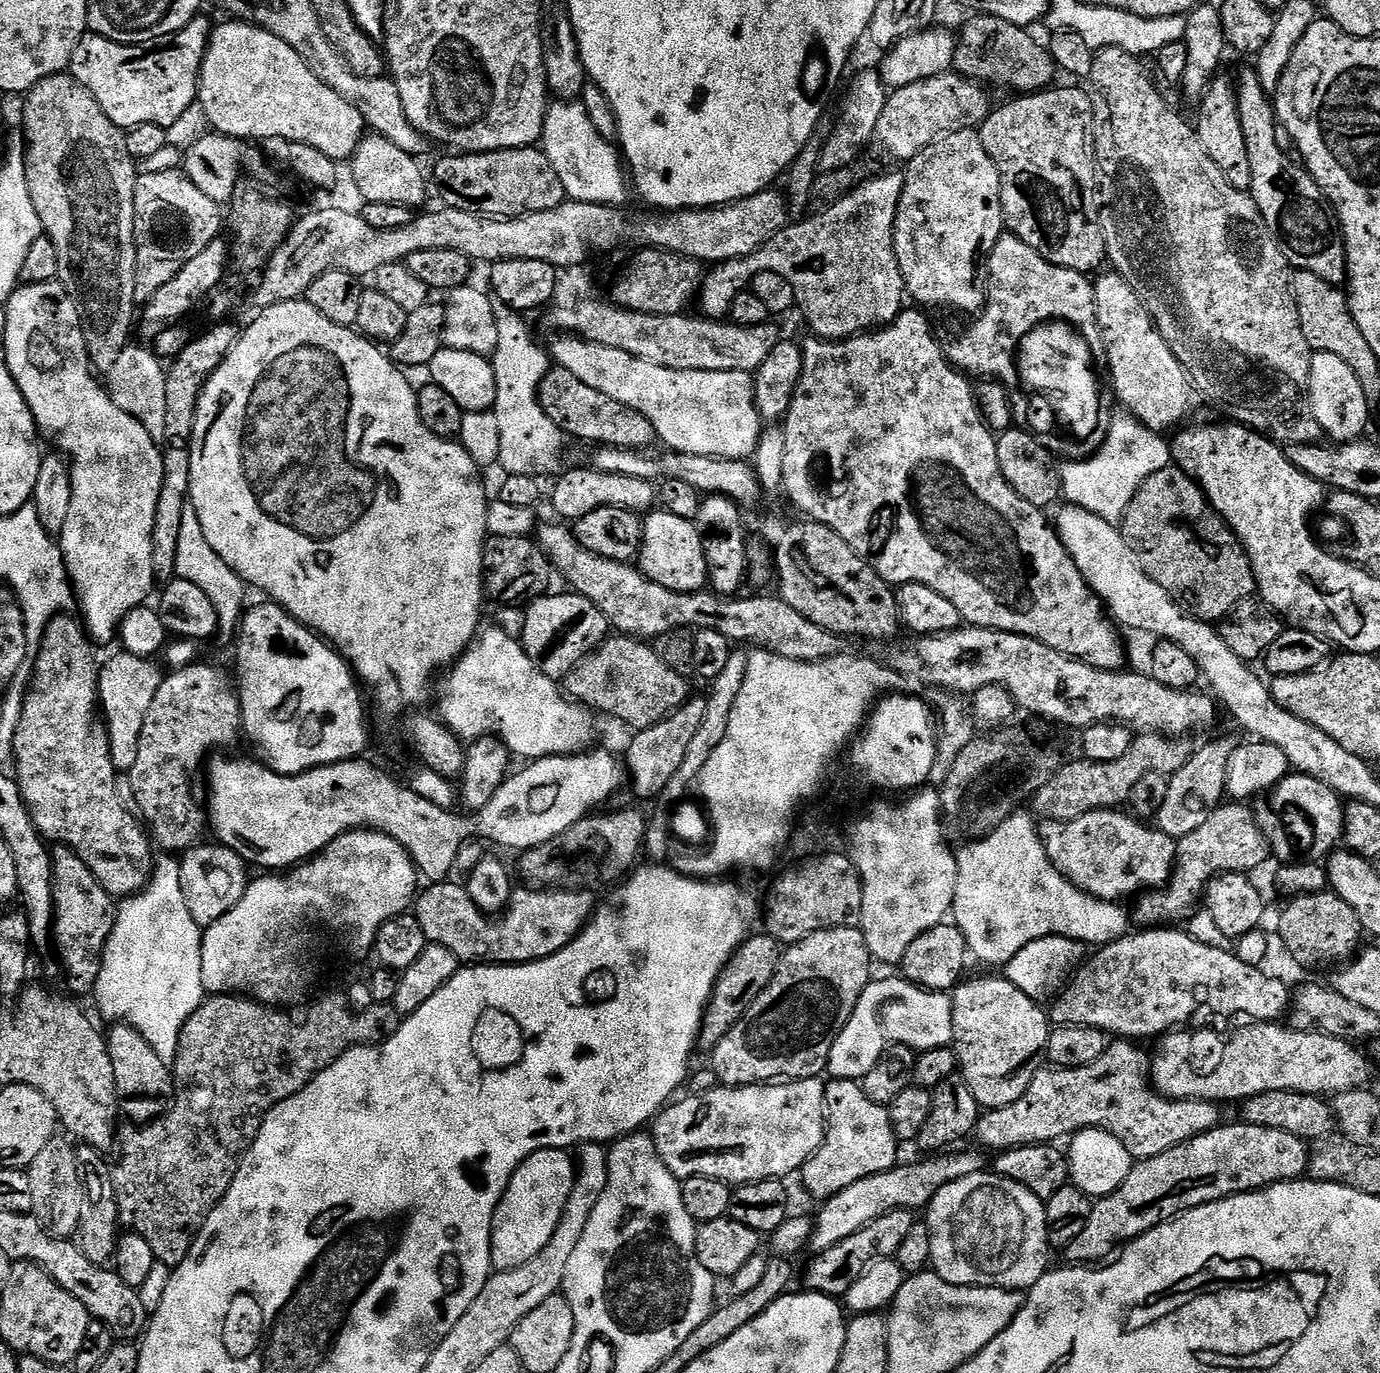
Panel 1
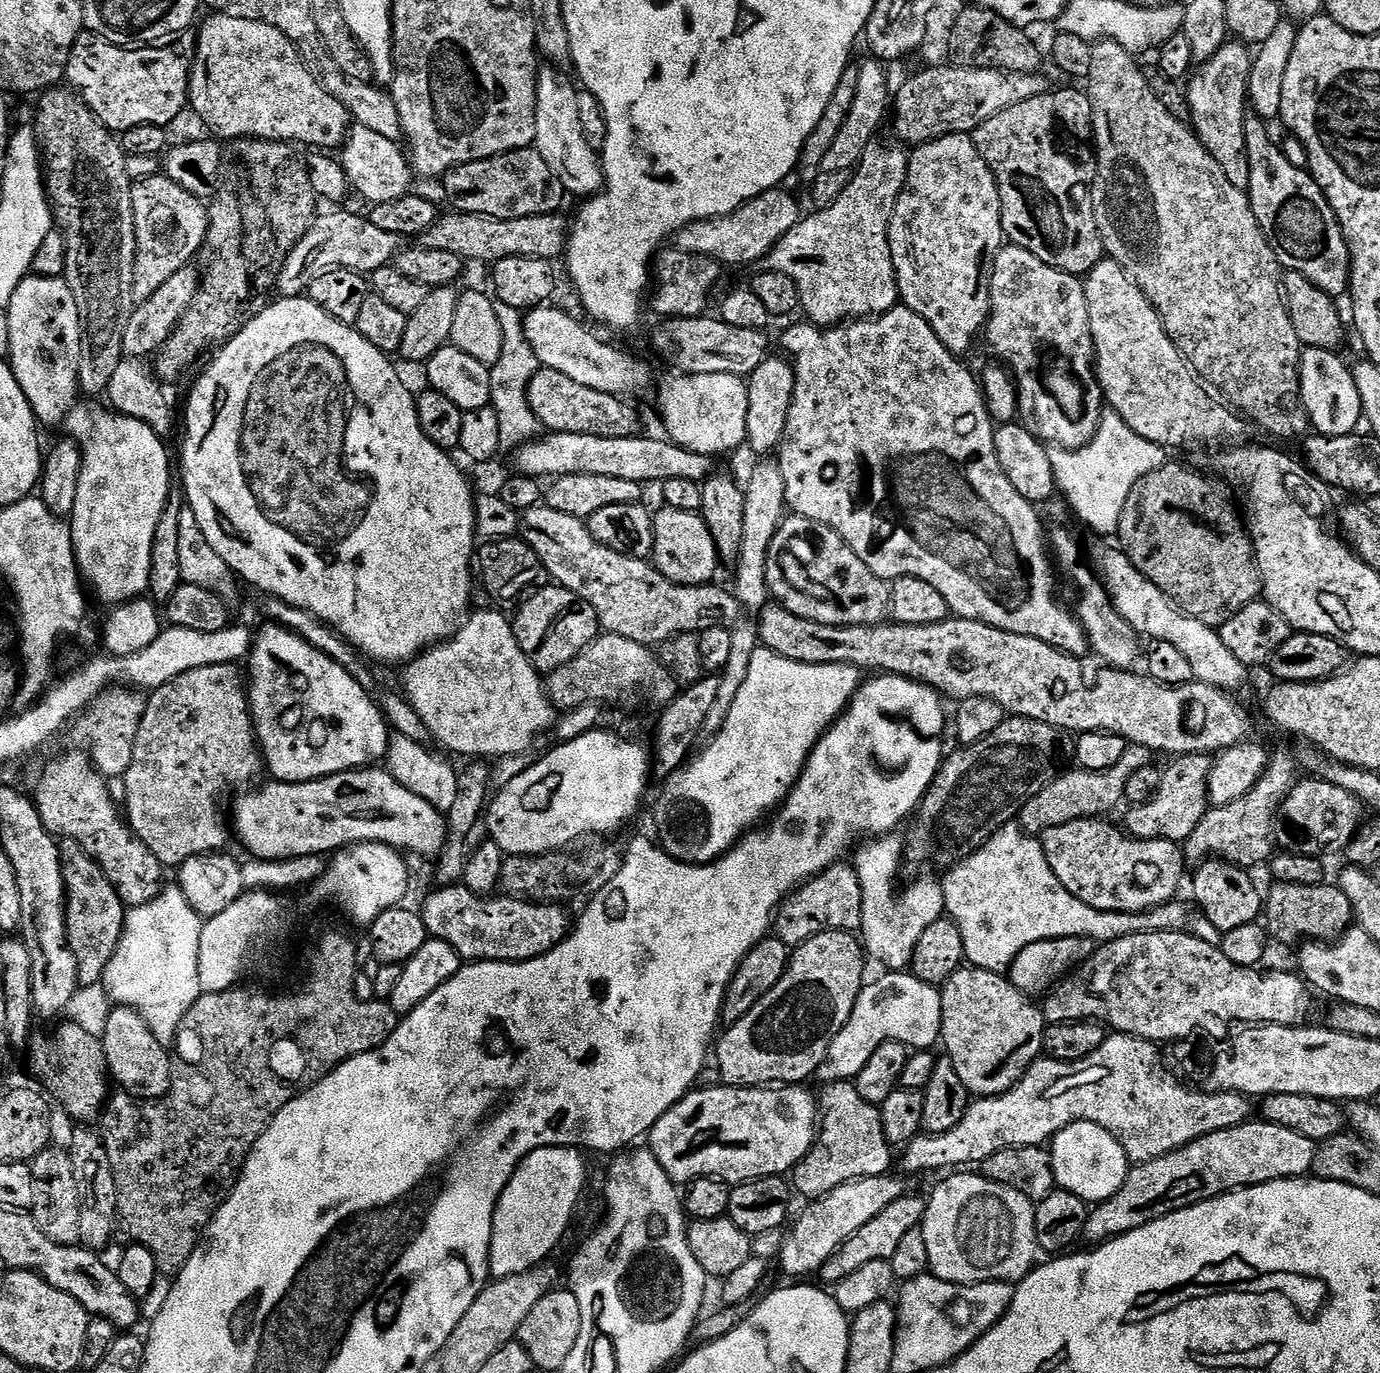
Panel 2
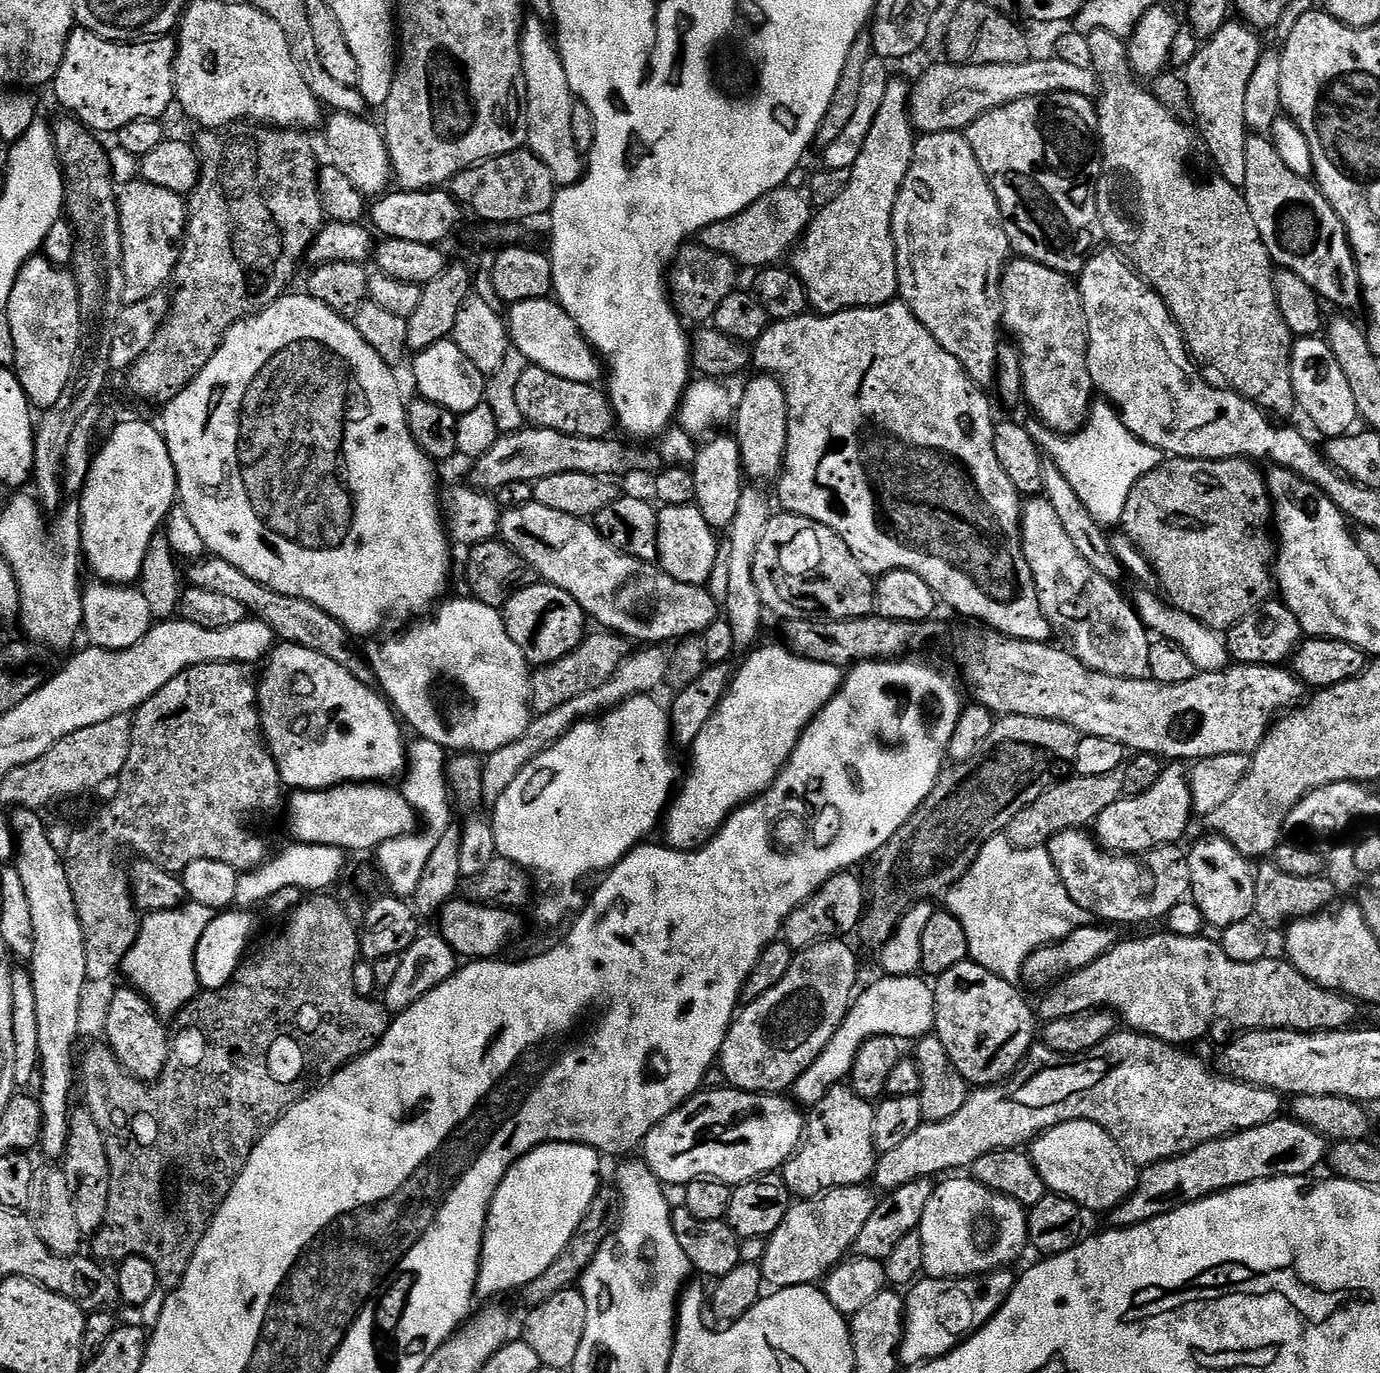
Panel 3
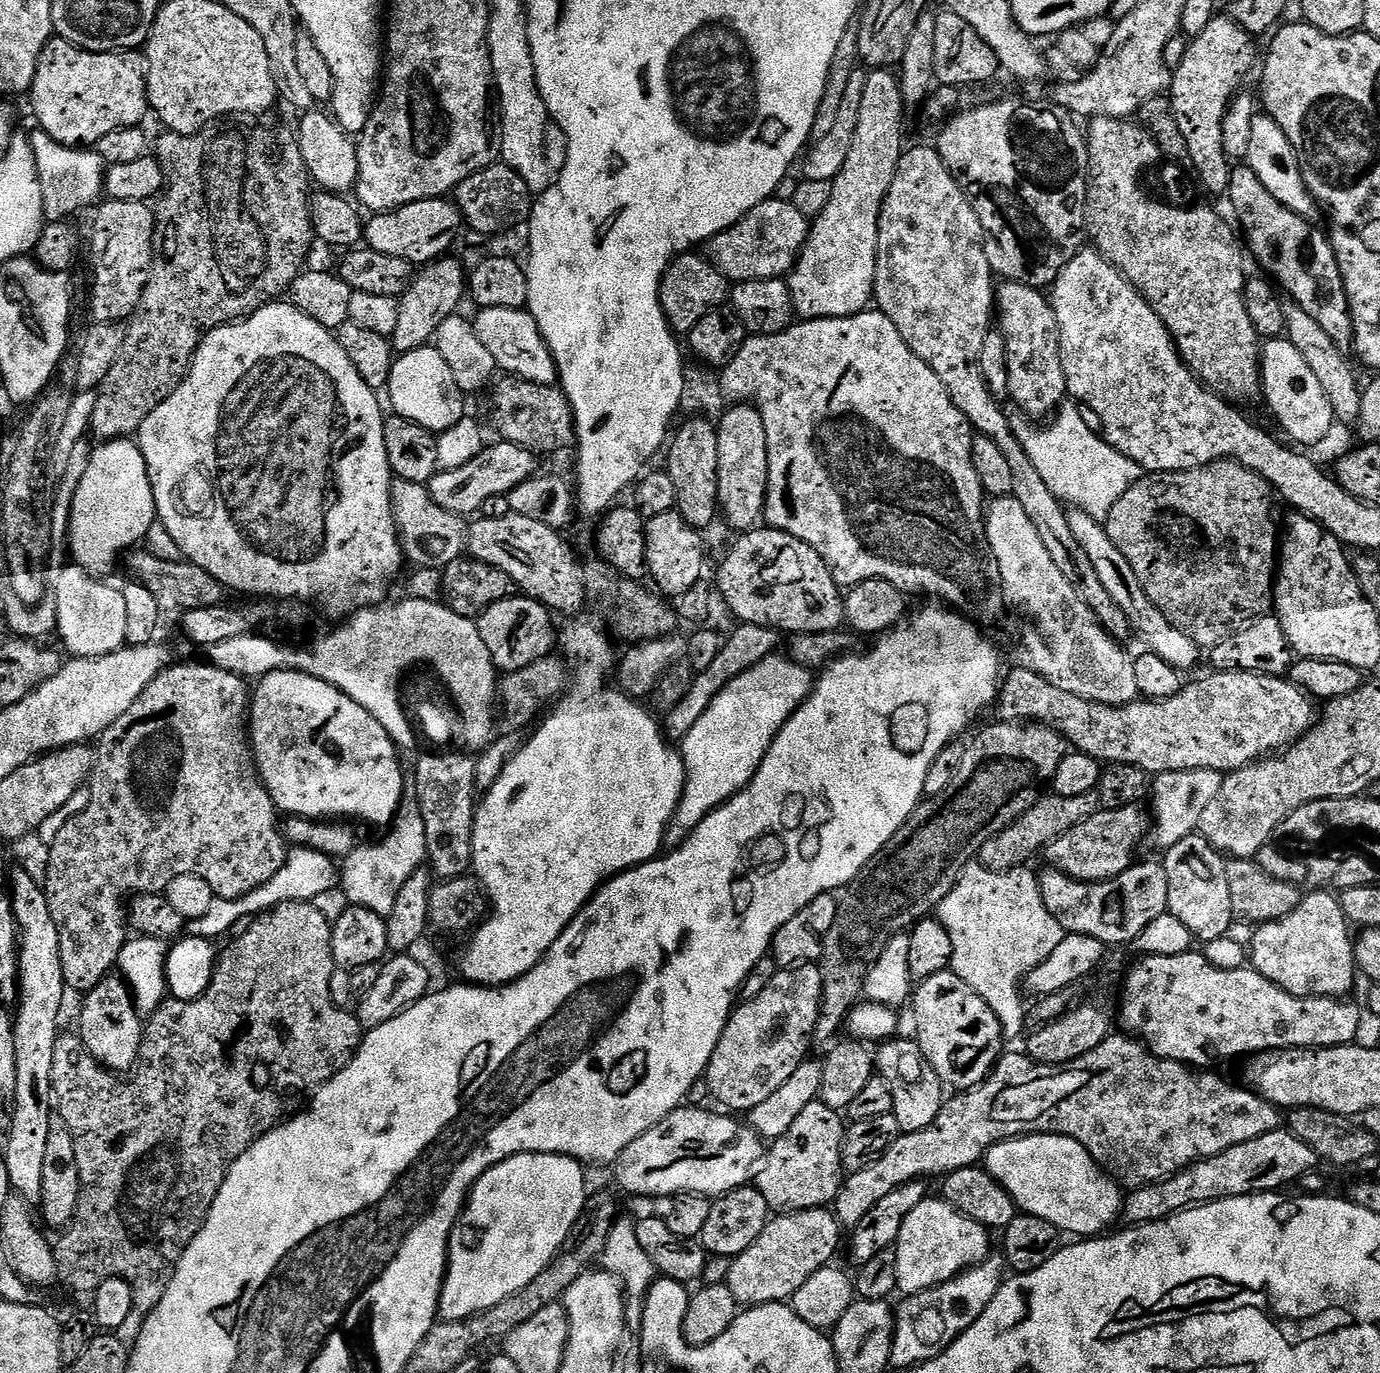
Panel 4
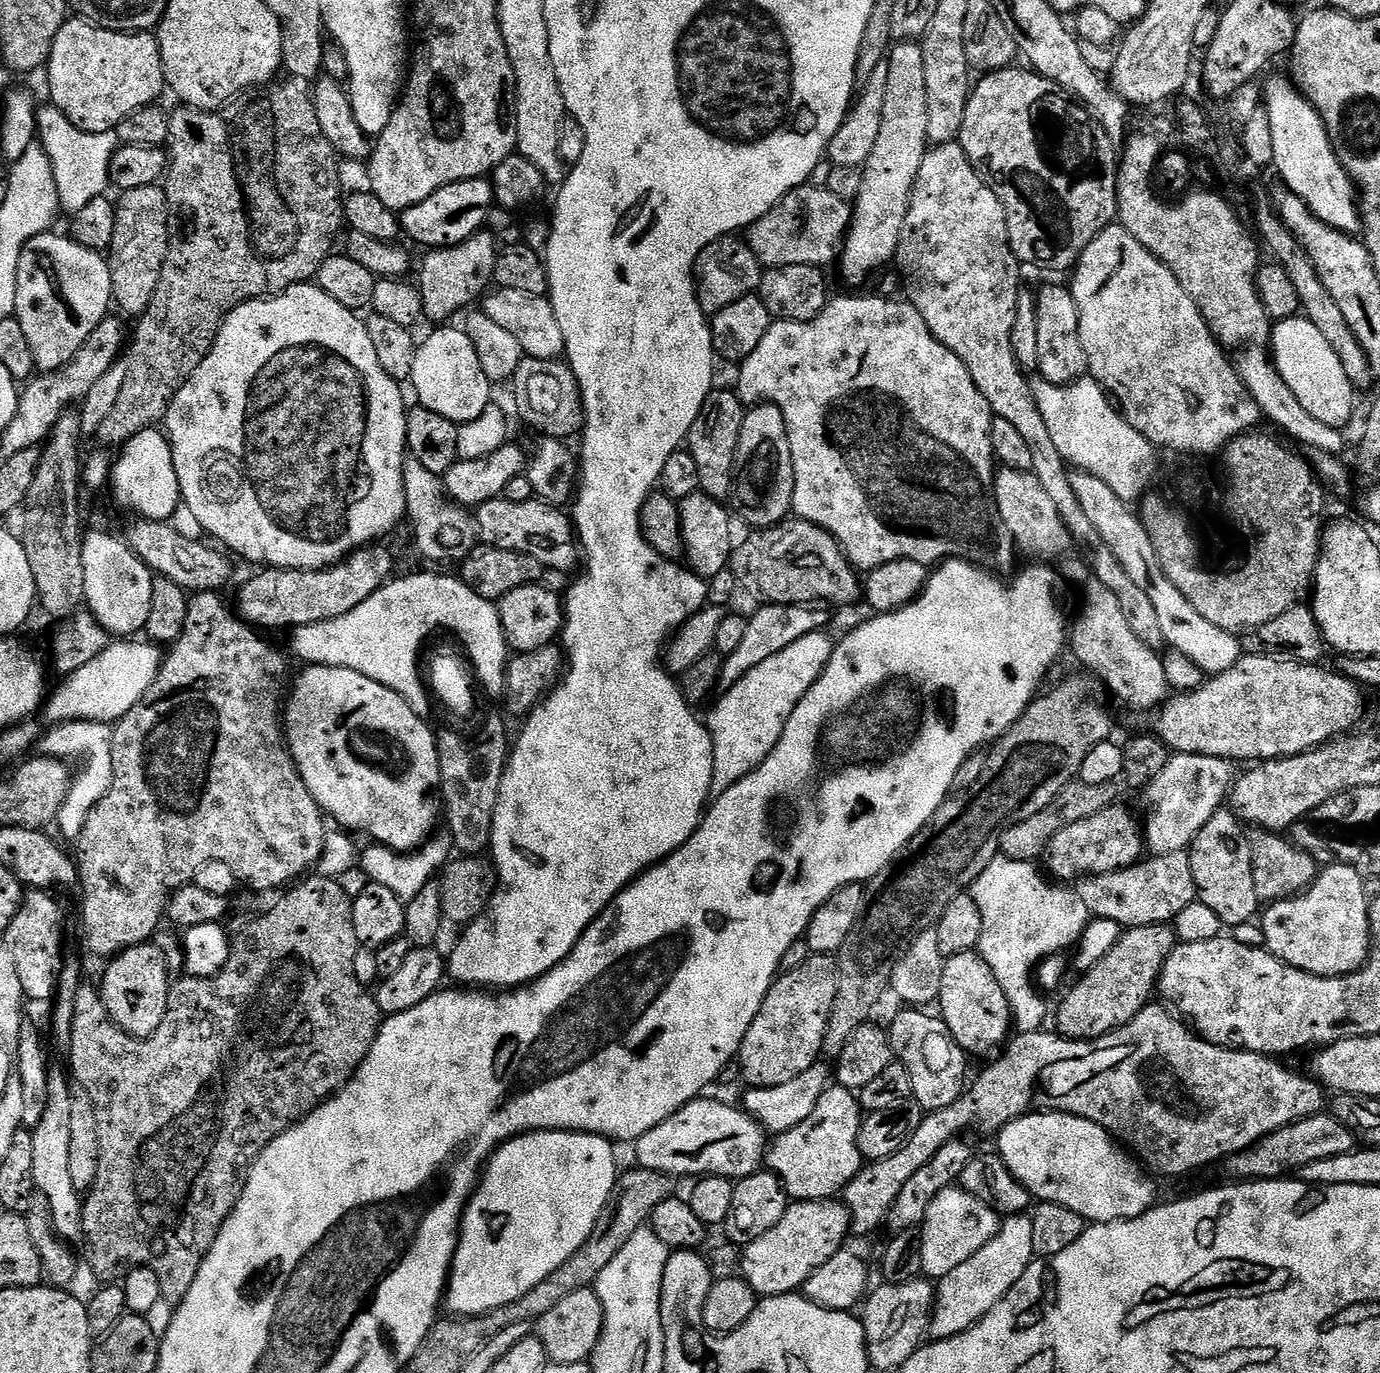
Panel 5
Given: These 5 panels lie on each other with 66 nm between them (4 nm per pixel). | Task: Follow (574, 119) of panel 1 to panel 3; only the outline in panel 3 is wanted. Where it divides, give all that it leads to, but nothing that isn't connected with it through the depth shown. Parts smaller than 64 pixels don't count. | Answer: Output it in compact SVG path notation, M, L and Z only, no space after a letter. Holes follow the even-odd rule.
M539 19L523 21L520 33L522 88L526 93L526 144L530 151L548 167L558 186L577 184L586 171L582 152L576 149L572 133L573 97L570 95L566 72L560 61L557 45L550 39ZM549 40L549 41L548 41ZM528 91L528 96L527 92Z

